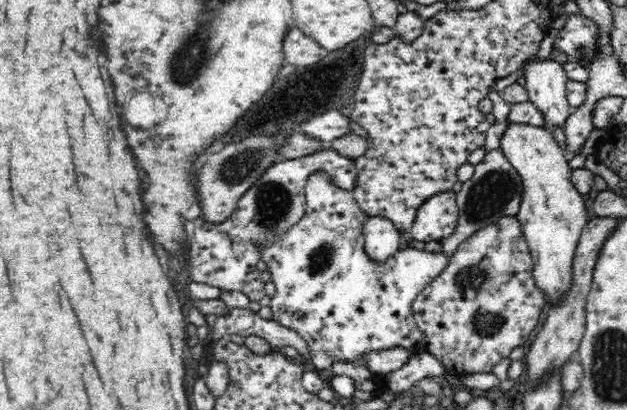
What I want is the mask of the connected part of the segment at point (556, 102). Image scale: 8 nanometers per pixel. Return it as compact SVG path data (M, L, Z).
M530 56L522 66L529 100L545 118L547 128L564 127L569 117L567 86L569 81L562 64L550 58Z

